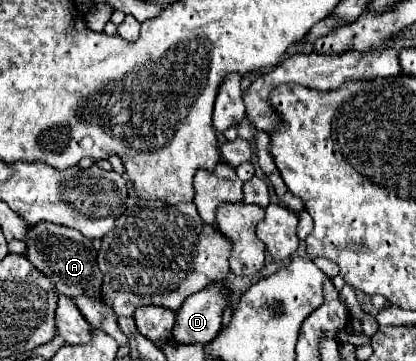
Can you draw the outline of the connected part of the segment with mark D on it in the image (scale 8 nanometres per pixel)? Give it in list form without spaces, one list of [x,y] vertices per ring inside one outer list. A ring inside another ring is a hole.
[[[213,283],[207,289],[189,295],[177,311],[177,323],[171,339],[177,343],[201,343],[207,345],[221,329],[221,315],[231,297],[223,283]]]

